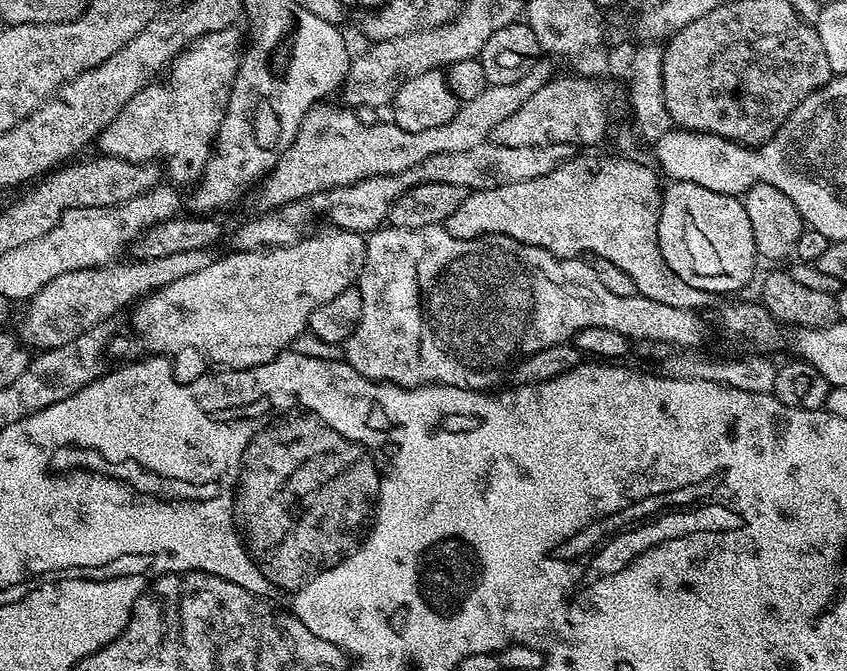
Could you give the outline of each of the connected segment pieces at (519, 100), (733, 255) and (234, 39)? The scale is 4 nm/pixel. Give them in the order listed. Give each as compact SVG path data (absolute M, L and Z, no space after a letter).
M548 58L537 60L521 80L509 84L489 84L482 94L463 101L459 110L450 118L450 122L442 122L442 126L433 126L430 130L402 130L402 126L385 122L370 123L370 167L375 176L398 174L402 170L410 170L410 166L418 166L418 162L426 162L426 158L434 158L434 154L452 154L458 150L470 150L473 146L489 143L494 126L506 122L510 114L517 110L542 86L553 79L553 61Z
M689 180L669 183L663 189L663 194L658 218L658 246L662 250L662 258L666 258L666 266L670 266L670 270L674 270L682 282L690 282L690 286L703 292L719 294L736 292L746 287L752 280L758 257L754 246L754 230L750 230L750 217L746 215L743 199L706 190L706 186L698 186Z
M235 27L218 30L188 45L167 69L168 84L164 78L157 78L138 90L138 94L134 94L134 98L130 98L130 102L126 102L126 106L122 106L117 116L100 131L99 151L105 156L122 158L135 164L159 161L167 179L169 176L176 184L195 185L203 176L208 159L212 157L216 136L228 109L228 91L232 89L236 72L240 68L242 43L240 44L240 36L236 31Z

